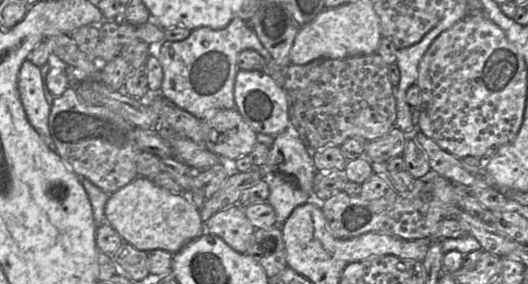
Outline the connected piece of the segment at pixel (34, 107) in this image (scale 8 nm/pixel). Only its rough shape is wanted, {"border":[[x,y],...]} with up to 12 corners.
{"border":[[25,60],[18,90],[26,116],[50,150],[47,102],[40,67]]}

